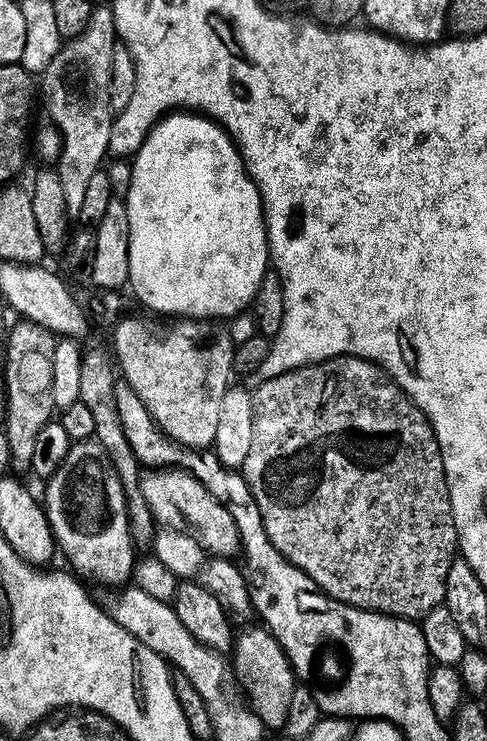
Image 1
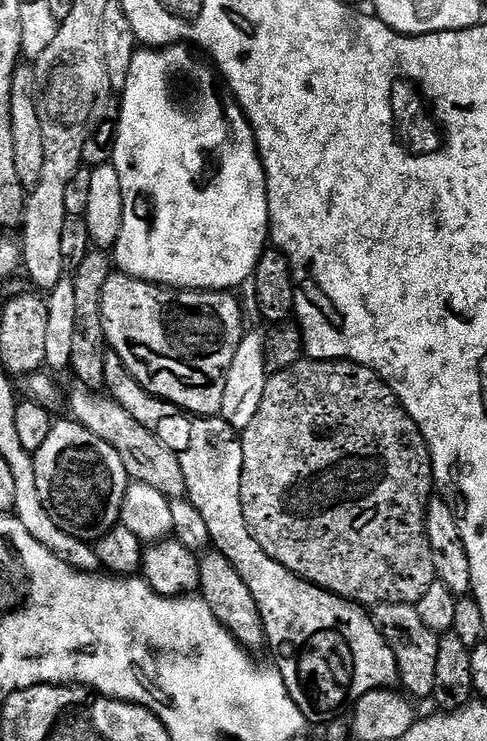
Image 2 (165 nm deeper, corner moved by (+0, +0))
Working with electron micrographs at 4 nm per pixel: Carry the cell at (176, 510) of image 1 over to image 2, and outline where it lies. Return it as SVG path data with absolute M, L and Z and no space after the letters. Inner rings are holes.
M76 386L72 396L70 392L67 397L66 404L72 407L71 419L77 420L79 424L86 426L86 430L90 430L90 434L102 438L102 442L118 450L118 458L122 458L122 466L126 466L129 477L135 483L154 486L154 490L169 498L180 498L185 495L179 455L164 446L151 428L136 422L116 400L89 392L83 386Z

